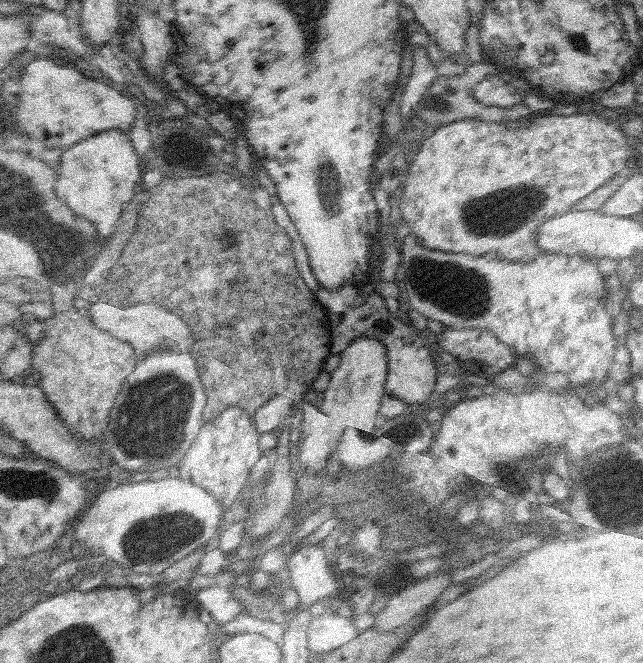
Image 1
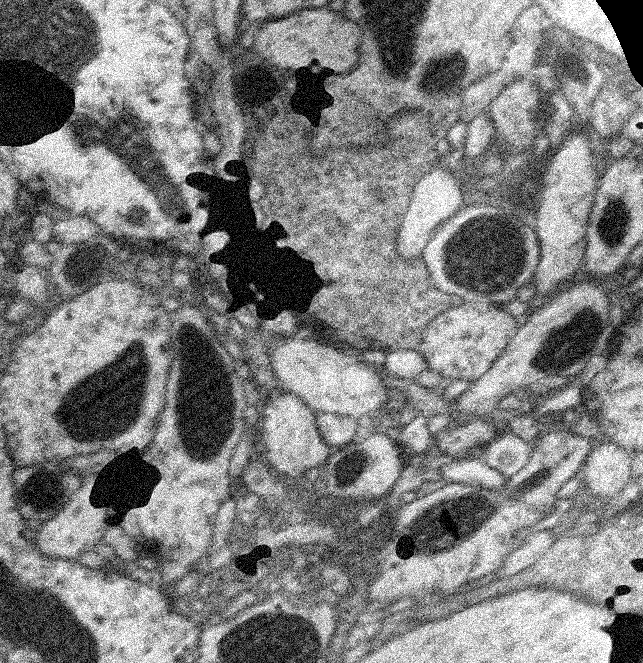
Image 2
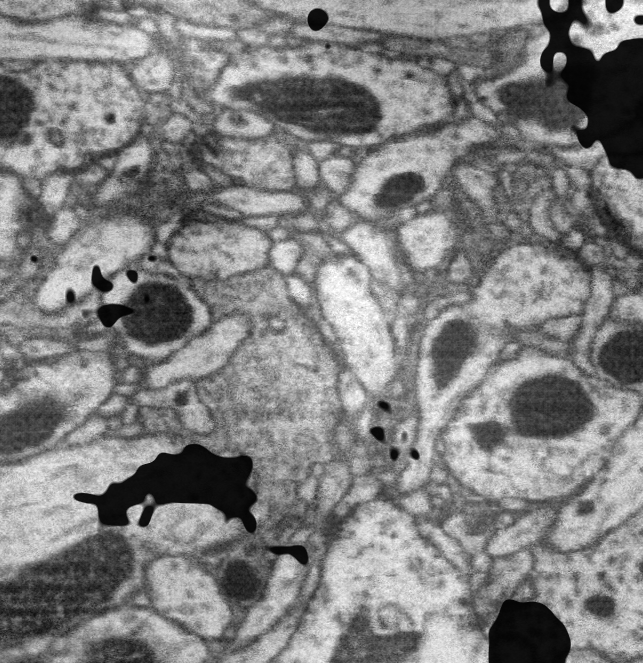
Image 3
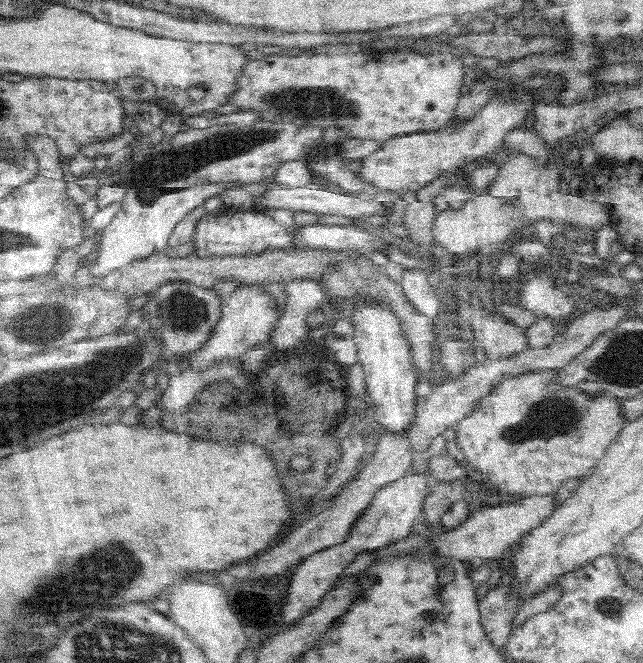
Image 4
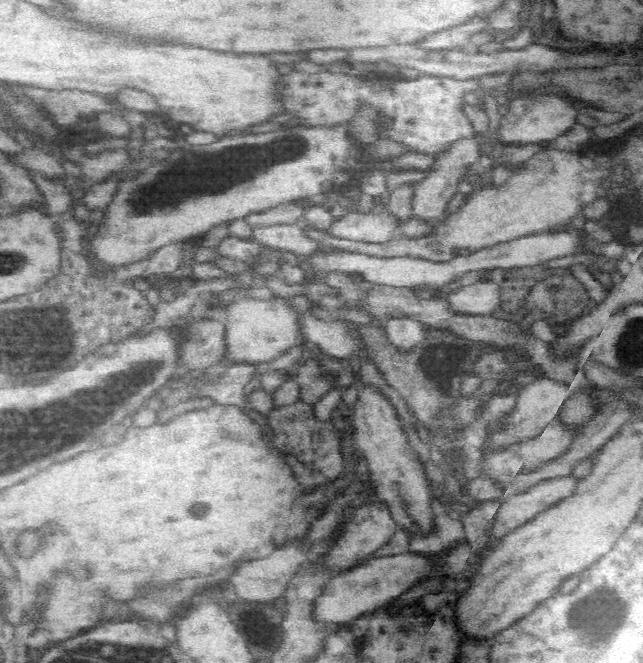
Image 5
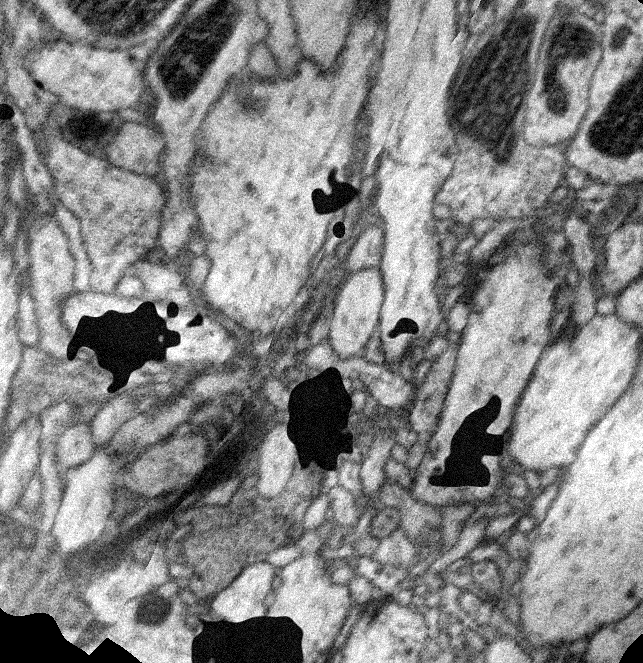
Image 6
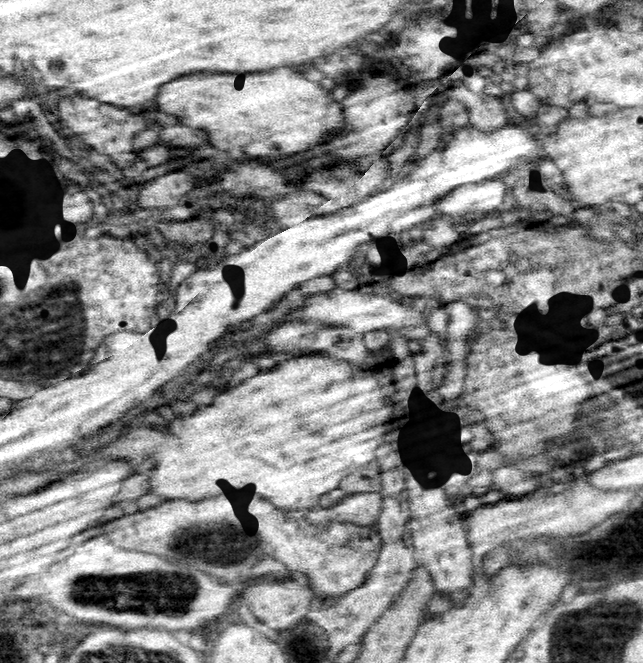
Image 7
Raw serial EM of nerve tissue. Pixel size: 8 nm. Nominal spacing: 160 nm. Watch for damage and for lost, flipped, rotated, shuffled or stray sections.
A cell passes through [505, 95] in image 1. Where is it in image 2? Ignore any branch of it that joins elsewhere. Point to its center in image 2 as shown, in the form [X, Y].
[30, 283]

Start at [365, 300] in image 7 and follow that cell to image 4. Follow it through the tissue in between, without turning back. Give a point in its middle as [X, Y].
[250, 315]

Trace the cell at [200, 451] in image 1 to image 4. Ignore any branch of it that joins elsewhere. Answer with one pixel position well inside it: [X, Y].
[245, 232]

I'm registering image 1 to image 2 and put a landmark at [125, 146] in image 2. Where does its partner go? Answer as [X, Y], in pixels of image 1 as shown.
[302, 79]

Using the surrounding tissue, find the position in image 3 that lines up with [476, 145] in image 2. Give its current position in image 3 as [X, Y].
[89, 400]

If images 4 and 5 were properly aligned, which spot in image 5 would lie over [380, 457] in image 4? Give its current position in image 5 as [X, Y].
[365, 472]

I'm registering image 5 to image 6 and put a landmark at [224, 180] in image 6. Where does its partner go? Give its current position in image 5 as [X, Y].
[238, 520]

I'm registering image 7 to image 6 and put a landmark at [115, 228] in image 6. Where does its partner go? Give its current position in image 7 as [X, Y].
[356, 557]

